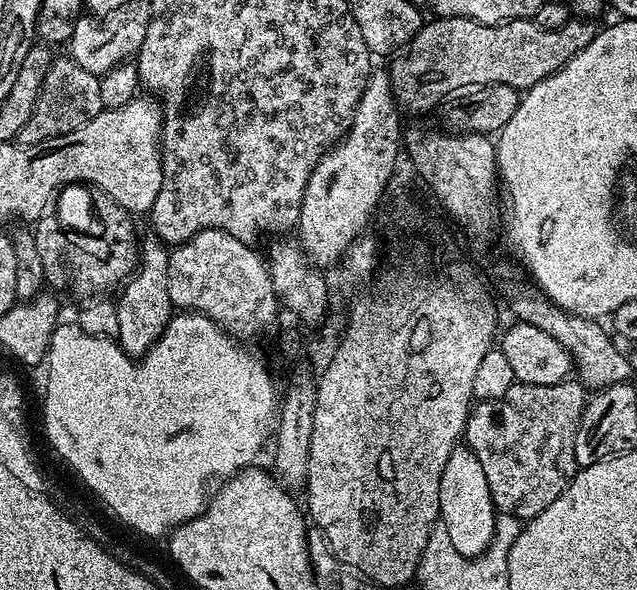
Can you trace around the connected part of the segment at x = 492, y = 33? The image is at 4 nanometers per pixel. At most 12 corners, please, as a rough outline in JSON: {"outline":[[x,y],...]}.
{"outline":[[423,23],[389,61],[403,113],[452,90],[525,90],[580,54],[599,25]]}

